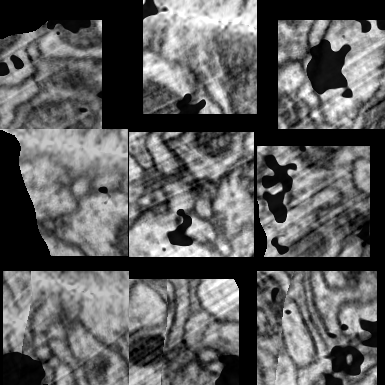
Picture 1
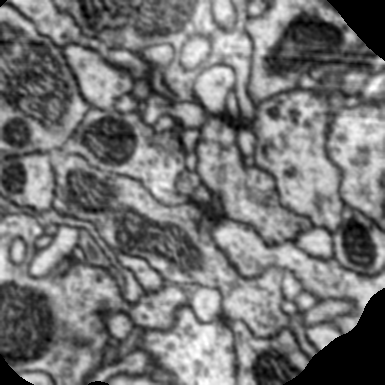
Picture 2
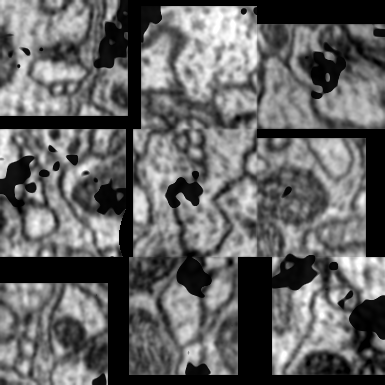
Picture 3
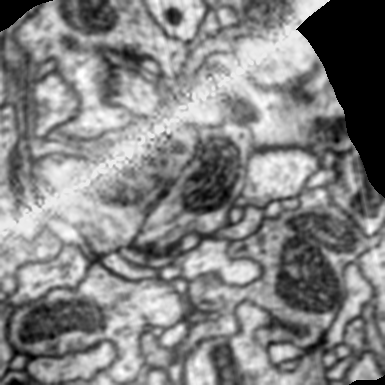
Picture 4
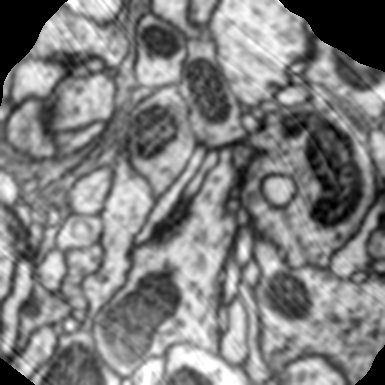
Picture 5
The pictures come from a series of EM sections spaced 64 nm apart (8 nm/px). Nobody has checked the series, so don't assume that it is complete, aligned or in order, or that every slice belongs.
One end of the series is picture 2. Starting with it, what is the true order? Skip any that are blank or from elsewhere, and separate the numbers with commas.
2, 3, 4, 1, 5

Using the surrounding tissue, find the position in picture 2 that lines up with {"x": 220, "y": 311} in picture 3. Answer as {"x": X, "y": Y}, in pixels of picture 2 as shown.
{"x": 109, "y": 50}

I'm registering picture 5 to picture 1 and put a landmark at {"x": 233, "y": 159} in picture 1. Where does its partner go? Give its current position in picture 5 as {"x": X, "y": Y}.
{"x": 189, "y": 125}

